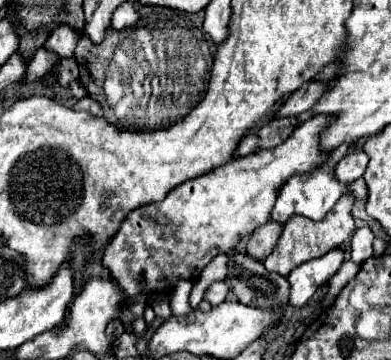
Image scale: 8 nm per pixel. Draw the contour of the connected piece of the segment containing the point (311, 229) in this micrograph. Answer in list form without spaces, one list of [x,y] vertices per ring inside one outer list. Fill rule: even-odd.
[[[344,193],[338,203],[328,211],[328,215],[320,221],[320,223],[314,223],[312,219],[304,217],[304,215],[294,215],[290,217],[286,223],[284,223],[284,229],[282,229],[282,235],[276,243],[276,247],[272,249],[272,253],[264,259],[264,267],[268,271],[276,271],[284,277],[288,277],[288,273],[310,261],[310,259],[316,259],[316,257],[322,257],[324,253],[328,253],[330,249],[342,245],[348,237],[352,237],[354,233],[354,217],[352,217],[352,207],[354,207],[354,195],[352,193]]]

